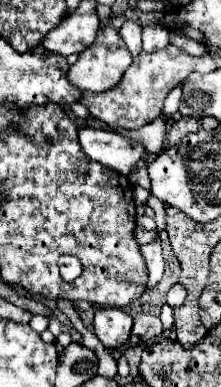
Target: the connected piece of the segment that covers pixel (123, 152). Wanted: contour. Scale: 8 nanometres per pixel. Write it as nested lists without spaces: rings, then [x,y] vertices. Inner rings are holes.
[[[84,126],[78,128],[78,140],[90,160],[96,160],[102,166],[112,168],[124,176],[138,164],[140,158],[146,156],[142,146],[132,144],[130,138],[120,136],[112,130],[92,130]]]

